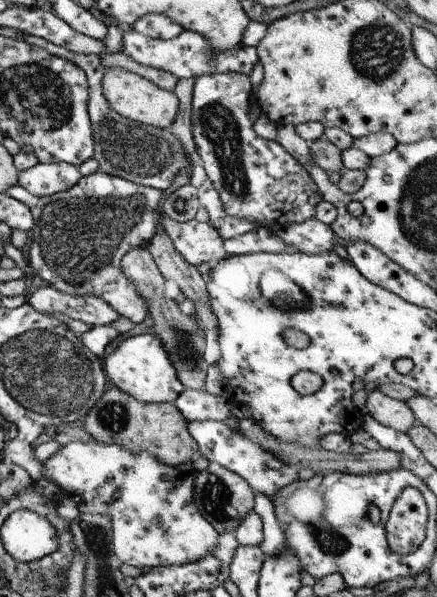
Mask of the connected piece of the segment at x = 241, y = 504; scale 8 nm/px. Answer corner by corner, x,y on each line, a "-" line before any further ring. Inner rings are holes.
215,462
207,463
194,478
193,502
199,514
219,533
233,533
246,514
253,512
254,491
238,474

